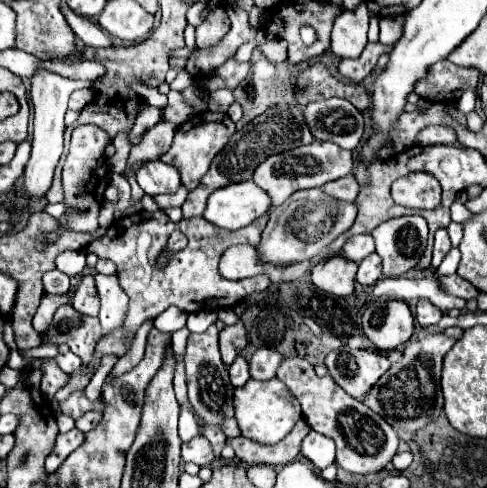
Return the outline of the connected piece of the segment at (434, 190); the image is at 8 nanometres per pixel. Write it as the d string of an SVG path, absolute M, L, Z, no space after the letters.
M412 171L392 185L392 199L410 209L436 209L442 203L442 187L426 171Z

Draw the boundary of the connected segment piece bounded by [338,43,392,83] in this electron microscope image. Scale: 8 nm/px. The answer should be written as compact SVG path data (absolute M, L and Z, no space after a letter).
M368 43L358 59L342 59L338 65L338 71L344 79L352 83L360 83L370 71L376 67L376 61L382 53L390 53L392 47L386 47L382 43Z

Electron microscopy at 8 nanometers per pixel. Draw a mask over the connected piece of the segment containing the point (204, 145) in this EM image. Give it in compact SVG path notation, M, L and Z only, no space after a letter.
M212 111L196 113L192 119L188 119L186 123L182 123L178 127L174 143L172 143L170 151L162 157L162 161L176 165L182 171L184 187L188 191L194 191L200 185L200 179L206 175L212 159L228 143L228 139L234 135L234 131L236 131L236 123L226 113L212 113Z

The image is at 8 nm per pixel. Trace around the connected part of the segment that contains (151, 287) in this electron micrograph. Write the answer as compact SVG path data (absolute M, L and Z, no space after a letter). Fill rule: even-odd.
M138 211L134 215L116 219L108 227L106 235L94 239L86 247L86 251L92 251L98 257L110 259L118 265L116 275L118 275L120 287L130 297L130 303L128 303L128 311L126 311L122 325L98 341L94 355L92 355L92 363L84 365L84 369L94 373L100 367L102 359L108 355L114 355L116 359L120 359L132 345L132 339L134 339L134 333L138 331L138 327L146 319L158 317L170 305L176 305L186 313L200 311L200 309L222 309L222 307L232 307L232 305L240 303L242 299L246 299L252 293L266 291L266 287L270 285L268 275L258 275L258 277L240 279L240 281L228 281L218 273L218 257L230 245L236 245L236 243L258 245L260 233L266 227L266 221L268 221L268 215L264 215L262 219L256 219L256 223L252 223L240 231L224 231L222 227L208 223L204 217L192 217L192 219L182 219L180 223L174 223L174 221L170 221L170 217L164 211L156 211L156 213ZM172 231L182 231L186 237L204 237L204 245L190 241L186 245L186 249L176 253L164 269L158 269L156 257L166 241L164 237L170 237ZM138 237L150 237L150 239L142 241L138 245Z

